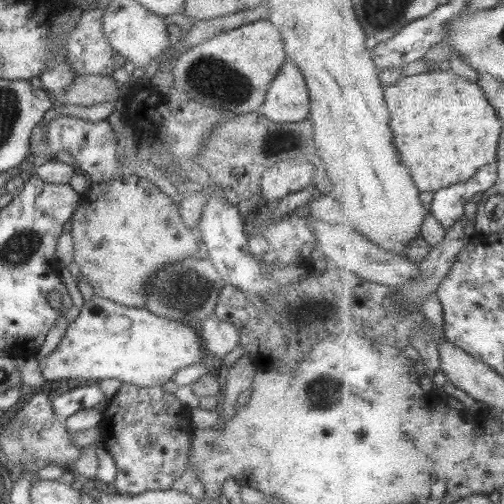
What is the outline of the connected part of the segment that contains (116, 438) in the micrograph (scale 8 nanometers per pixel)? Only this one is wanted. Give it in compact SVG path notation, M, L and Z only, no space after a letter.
M123 383L118 393L108 400L100 423L104 432L102 445L116 461L118 475L112 484L118 493L142 494L147 490L168 490L173 486L189 465L191 435L196 430L191 424L190 412L191 408L179 402L175 394L164 390L162 385L136 386Z

